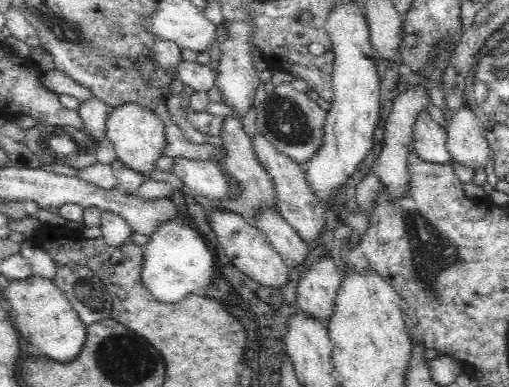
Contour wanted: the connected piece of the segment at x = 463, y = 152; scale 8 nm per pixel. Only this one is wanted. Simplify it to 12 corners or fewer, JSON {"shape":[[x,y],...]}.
{"shape":[[470,108],[450,114],[451,163],[485,171],[491,148]]}

